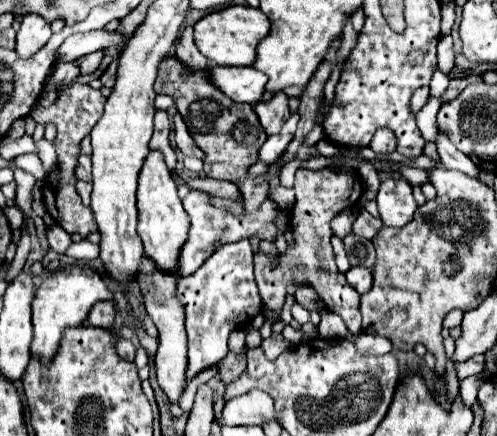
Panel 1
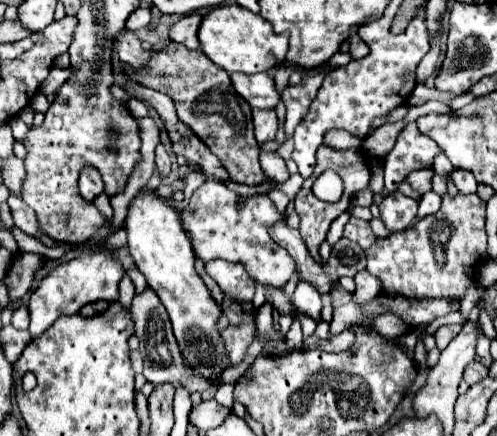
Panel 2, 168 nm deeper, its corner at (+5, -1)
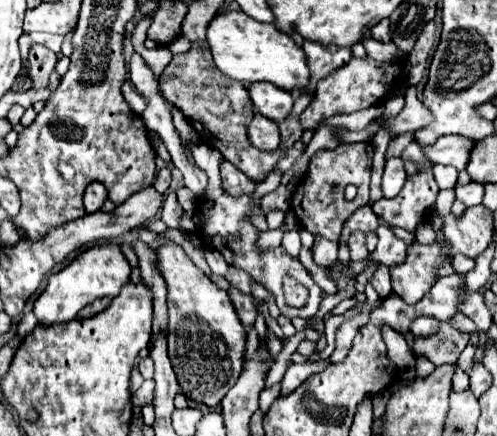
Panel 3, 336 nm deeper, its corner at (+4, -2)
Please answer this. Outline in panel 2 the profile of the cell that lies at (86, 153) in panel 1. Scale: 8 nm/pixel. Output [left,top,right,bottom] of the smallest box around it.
[78,167,104,201]

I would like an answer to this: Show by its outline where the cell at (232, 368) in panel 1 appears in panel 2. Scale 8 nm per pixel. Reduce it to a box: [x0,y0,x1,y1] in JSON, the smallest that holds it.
[222,313,256,365]

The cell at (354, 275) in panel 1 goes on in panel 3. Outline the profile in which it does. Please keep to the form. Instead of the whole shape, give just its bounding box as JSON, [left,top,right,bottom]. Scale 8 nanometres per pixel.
[369,266,391,298]

